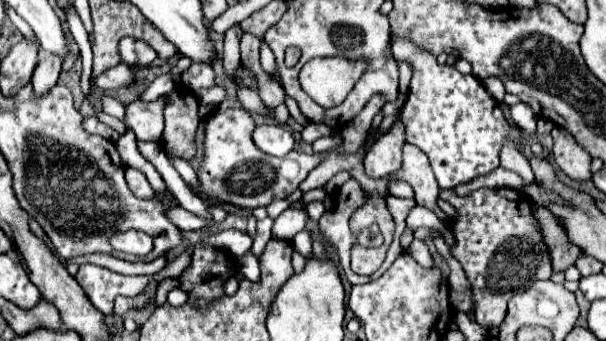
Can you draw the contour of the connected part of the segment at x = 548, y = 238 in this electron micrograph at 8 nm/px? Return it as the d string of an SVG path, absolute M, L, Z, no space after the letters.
M535 207L533 215L537 215L541 229L545 233L545 243L551 251L551 259L553 259L553 269L555 271L565 271L567 267L575 265L575 261L583 255L581 249L573 243L569 243L567 233L563 229L563 225L559 223L557 215L553 215L551 211L547 211L547 207Z

